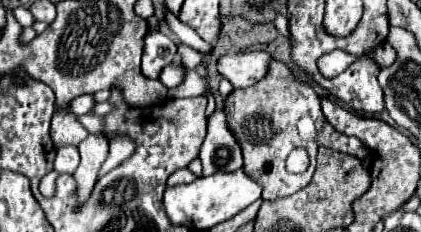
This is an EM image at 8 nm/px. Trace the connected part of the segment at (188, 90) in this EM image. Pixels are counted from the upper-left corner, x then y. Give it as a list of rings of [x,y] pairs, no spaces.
[[[189,70],[183,84],[169,90],[169,98],[195,98],[195,96],[207,98],[206,116],[208,119],[215,110],[215,98],[213,98],[211,90],[205,86],[205,80],[199,76],[199,72]]]

